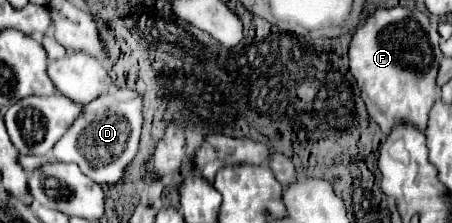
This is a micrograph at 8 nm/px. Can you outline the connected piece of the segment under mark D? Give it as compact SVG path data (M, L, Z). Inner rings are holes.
M116 90L114 94L104 94L84 106L84 112L74 122L74 126L60 138L54 146L52 156L62 162L74 162L84 176L92 178L96 184L118 184L130 162L138 154L140 132L142 132L142 96L136 90Z

